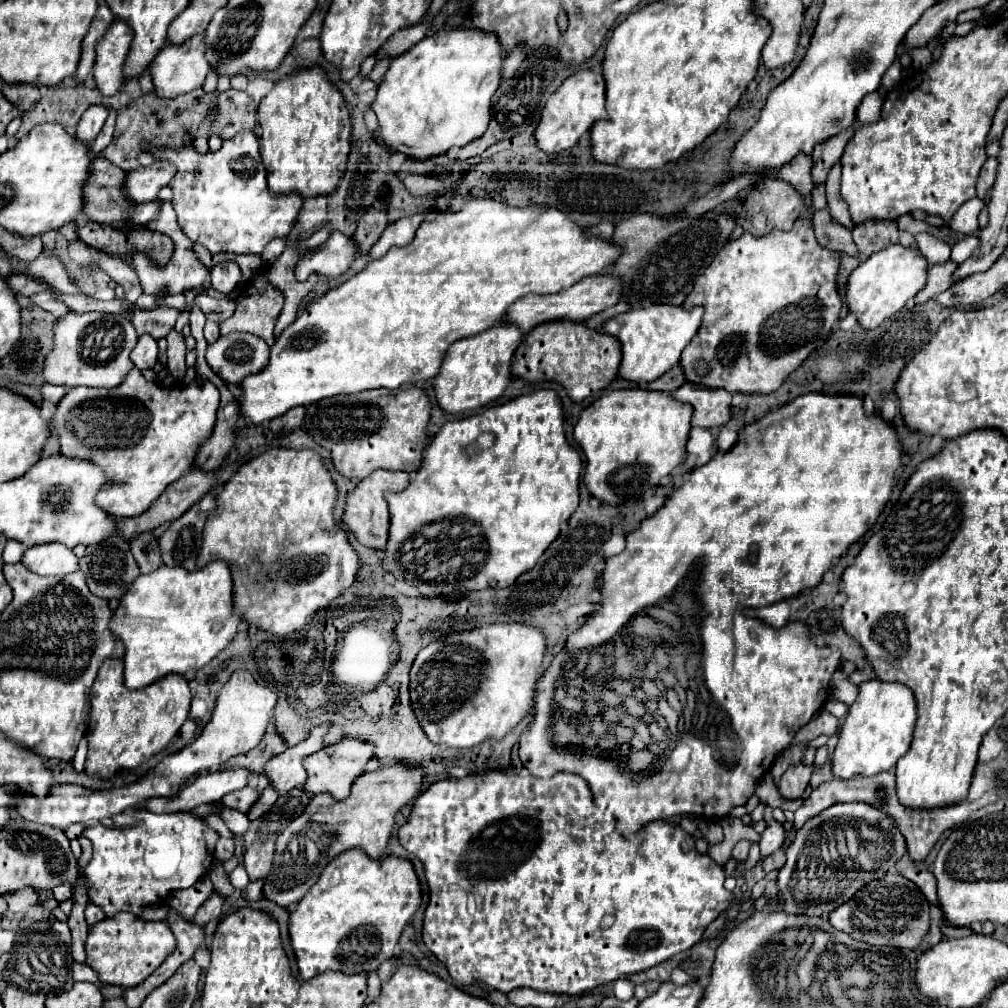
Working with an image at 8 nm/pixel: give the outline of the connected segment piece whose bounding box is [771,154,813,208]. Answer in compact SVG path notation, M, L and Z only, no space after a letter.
M797 154L791 160L791 164L785 164L777 174L771 174L771 178L781 178L781 180L793 184L805 196L809 208L811 208L811 190L813 190L812 164L812 156Z

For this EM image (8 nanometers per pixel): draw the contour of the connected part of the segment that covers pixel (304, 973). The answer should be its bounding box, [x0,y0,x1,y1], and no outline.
[289,848,421,980]

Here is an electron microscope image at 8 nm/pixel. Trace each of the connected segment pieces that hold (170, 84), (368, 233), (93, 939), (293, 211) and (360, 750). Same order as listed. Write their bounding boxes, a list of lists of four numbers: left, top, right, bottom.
[[151,34,211,96],[355,208,387,254],[87,912,175,988],[145,132,305,254],[305,738,375,800]]

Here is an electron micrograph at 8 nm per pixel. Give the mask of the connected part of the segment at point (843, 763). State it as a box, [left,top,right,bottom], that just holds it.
[831,678,917,780]

